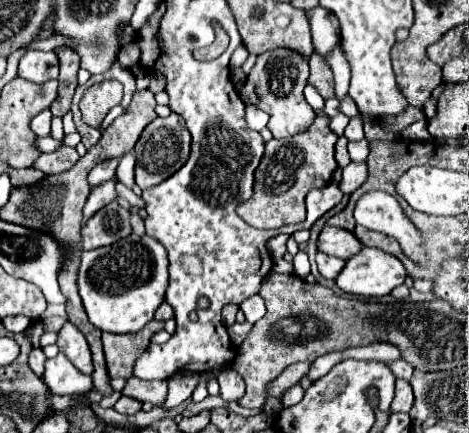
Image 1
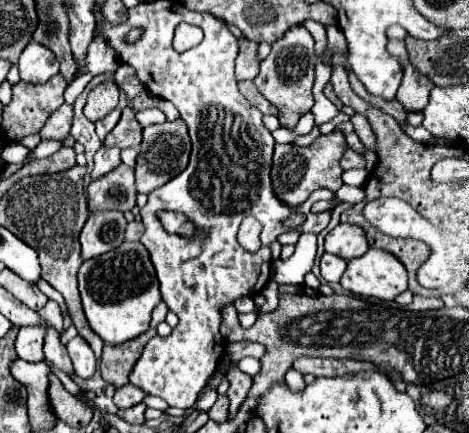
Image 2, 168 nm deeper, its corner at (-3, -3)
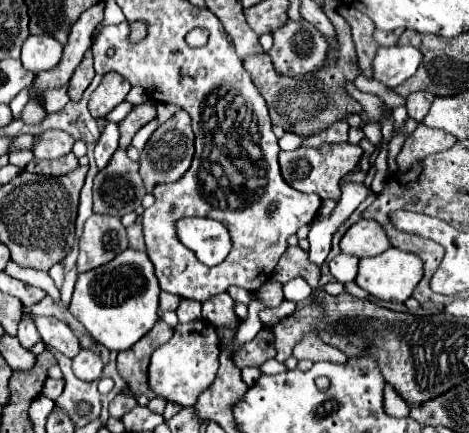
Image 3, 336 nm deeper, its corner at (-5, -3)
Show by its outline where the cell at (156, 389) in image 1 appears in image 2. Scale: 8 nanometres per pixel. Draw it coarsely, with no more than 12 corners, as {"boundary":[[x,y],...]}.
{"boundary":[[131,383],[115,391],[119,409],[141,403],[145,393]]}

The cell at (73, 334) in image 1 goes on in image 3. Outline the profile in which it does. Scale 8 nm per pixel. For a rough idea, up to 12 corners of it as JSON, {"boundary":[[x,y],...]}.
{"boundary":[[91,349],[73,357],[73,373],[81,381],[95,381],[103,361]]}

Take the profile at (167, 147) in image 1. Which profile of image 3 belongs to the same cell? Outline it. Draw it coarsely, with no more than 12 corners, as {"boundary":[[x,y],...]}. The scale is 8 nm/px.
{"boundary":[[181,109],[145,143],[147,193],[177,181],[193,159],[191,119]]}

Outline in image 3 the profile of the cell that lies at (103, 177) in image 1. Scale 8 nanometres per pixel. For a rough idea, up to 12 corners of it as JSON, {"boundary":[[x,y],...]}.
{"boundary":[[115,123],[103,129],[95,145],[95,163],[103,169],[119,147]]}

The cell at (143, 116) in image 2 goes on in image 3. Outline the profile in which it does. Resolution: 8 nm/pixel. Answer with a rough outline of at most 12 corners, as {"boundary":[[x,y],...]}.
{"boundary":[[159,123],[143,125],[135,137],[133,147],[141,149],[151,133],[159,127]]}

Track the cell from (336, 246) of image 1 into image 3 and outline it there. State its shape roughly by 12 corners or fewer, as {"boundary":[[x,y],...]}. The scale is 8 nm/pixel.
{"boundary":[[359,219],[345,231],[343,253],[379,255],[389,249],[375,221]]}

